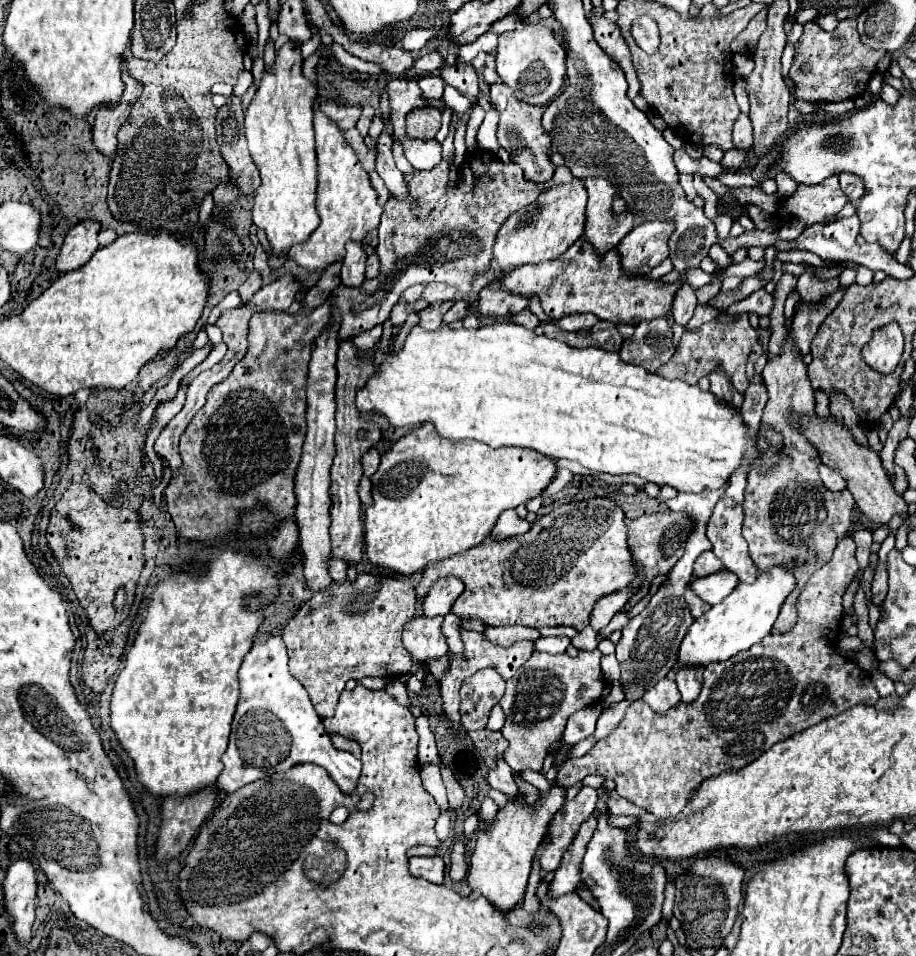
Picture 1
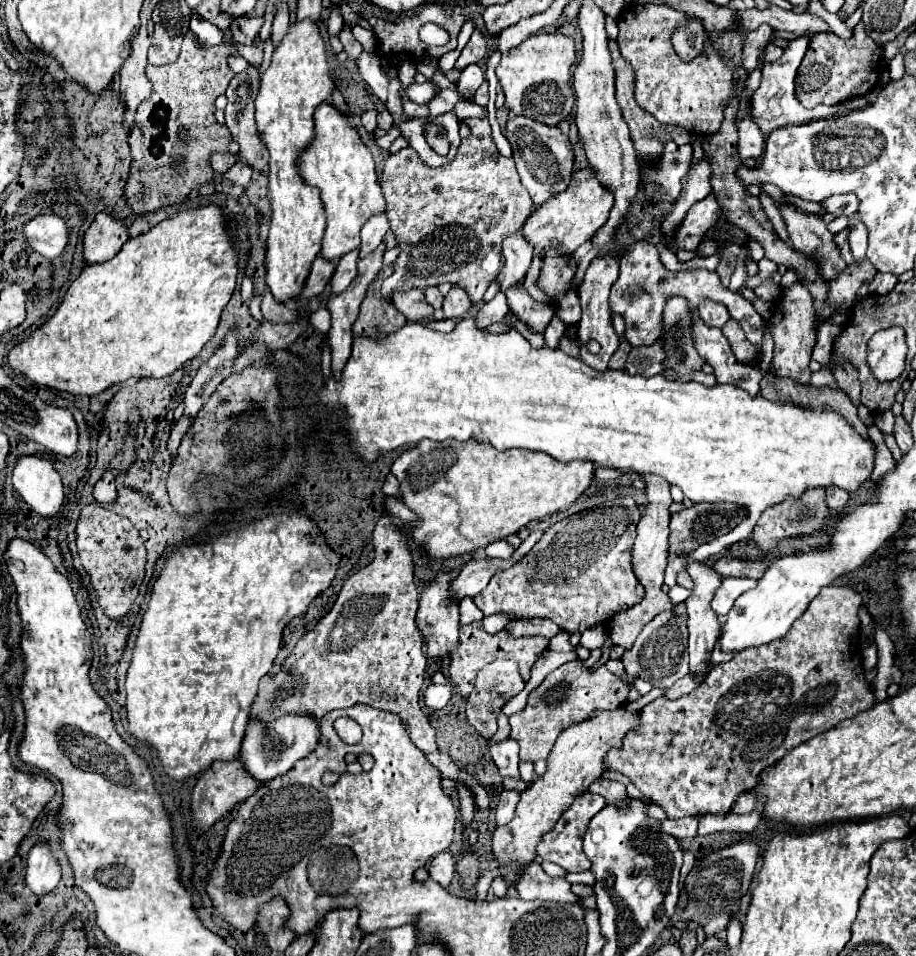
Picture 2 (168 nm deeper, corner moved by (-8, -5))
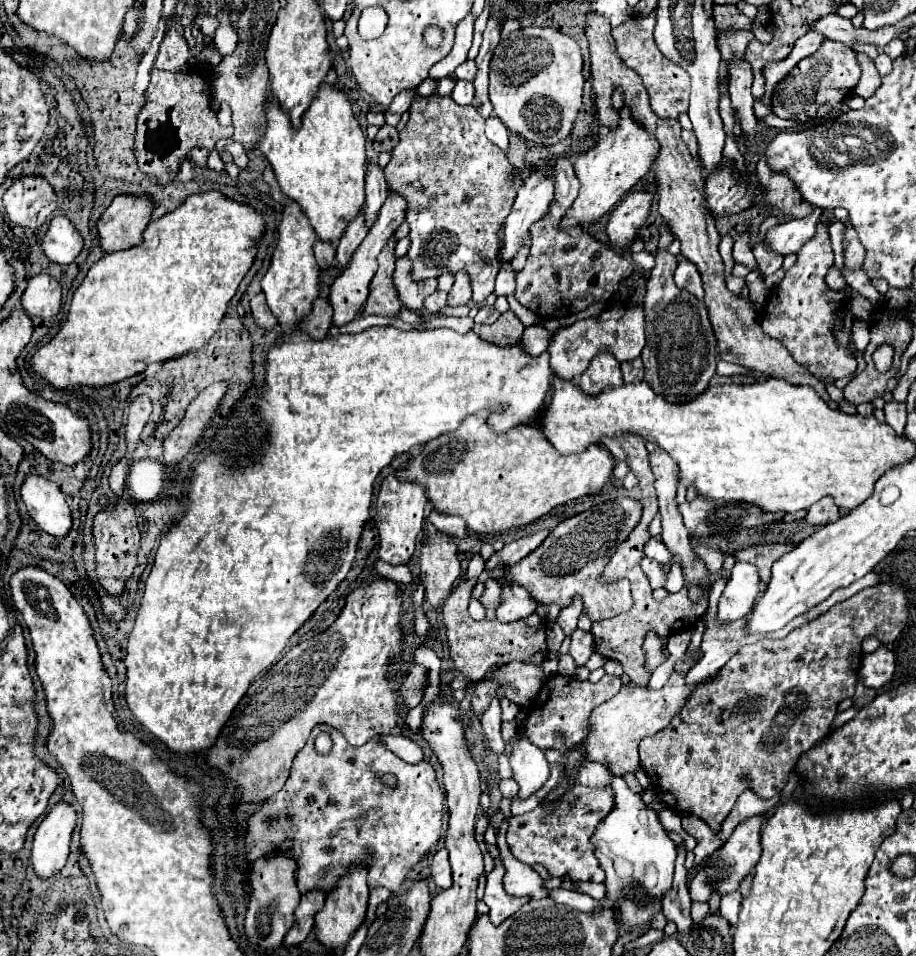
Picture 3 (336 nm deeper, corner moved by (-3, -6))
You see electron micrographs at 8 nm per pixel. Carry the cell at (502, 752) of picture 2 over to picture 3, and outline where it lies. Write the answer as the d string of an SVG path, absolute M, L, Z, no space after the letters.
M494 698L480 720L482 728L484 728L484 736L488 740L488 746L496 756L500 756L504 752L504 746L506 746L502 740L502 734L500 734L500 714L502 714L500 698Z

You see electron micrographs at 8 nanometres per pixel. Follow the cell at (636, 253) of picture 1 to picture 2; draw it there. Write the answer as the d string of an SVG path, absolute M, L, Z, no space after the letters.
M709 195L703 201L695 203L689 209L689 213L687 213L685 221L681 223L681 227L677 229L675 245L671 249L677 251L679 247L683 247L687 251L695 251L697 245L701 243L701 237L705 237L707 231L717 225L721 215L723 215L723 209L717 203L715 195Z

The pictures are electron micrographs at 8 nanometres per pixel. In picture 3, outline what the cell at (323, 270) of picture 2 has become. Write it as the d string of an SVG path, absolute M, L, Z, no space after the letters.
M318 240L316 246L314 246L314 254L316 254L316 262L318 262L318 266L322 270L334 266L334 254L336 254L336 250L334 250L332 244L324 244L324 242Z

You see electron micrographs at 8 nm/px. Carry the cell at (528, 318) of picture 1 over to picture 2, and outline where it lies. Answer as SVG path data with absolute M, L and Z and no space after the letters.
M517 285L517 289L507 289L505 291L509 307L519 315L521 321L525 321L535 333L543 331L547 327L547 323L553 317L553 309L547 303L535 303L531 299L531 295L527 293L525 285Z

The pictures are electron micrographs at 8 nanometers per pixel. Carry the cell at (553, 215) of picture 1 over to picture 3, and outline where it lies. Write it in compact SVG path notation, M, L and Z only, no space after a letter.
M624 108L618 130L606 132L594 148L586 154L578 156L574 162L576 178L580 180L580 194L566 210L560 228L570 226L588 226L598 222L606 212L610 212L636 184L638 180L650 170L654 158L658 154L658 142L648 134L640 124L634 122L628 108Z

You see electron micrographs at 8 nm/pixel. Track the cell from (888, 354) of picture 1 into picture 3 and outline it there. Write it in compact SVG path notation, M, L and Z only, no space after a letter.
M878 346L876 352L872 354L872 360L874 360L874 366L878 372L888 372L892 366L892 358L894 358L892 346Z

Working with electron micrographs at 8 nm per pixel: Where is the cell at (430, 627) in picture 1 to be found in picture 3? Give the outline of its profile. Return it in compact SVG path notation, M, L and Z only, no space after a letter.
M426 526L426 534L428 534L428 542L420 554L420 582L424 586L424 600L430 606L438 608L452 592L462 570L460 570L460 562L456 558L456 546L446 536L442 536L434 526Z

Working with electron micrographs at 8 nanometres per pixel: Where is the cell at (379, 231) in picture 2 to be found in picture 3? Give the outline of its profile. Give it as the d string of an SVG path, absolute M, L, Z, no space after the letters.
M368 164L366 172L366 202L364 202L364 218L366 226L372 228L378 220L380 208L384 206L388 198L388 186L384 180L384 172L378 164Z

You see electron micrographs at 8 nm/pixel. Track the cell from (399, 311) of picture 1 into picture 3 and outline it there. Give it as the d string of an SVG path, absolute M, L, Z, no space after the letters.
M398 258L396 260L396 270L394 270L394 286L398 290L402 306L406 306L410 310L420 310L424 298L436 290L436 280L414 282L412 276L410 276L408 260Z

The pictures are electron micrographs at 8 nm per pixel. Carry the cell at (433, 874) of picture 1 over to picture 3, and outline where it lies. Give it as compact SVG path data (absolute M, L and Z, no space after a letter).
M442 848L434 854L432 866L430 866L430 880L440 888L450 888L452 886L452 872L450 872L450 862L448 862L448 850L446 848Z

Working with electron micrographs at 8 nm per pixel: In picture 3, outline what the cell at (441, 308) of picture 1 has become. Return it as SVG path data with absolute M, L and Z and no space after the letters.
M458 272L454 276L454 286L448 292L448 306L460 306L460 304L468 304L472 290L470 290L470 278L464 272Z

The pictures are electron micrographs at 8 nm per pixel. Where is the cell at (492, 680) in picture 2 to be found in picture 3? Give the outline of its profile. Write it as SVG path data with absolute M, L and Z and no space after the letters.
M508 662L492 672L492 676L482 678L474 686L472 696L472 712L476 718L482 718L482 714L488 710L492 698L504 696L508 700L516 700L518 706L530 706L532 698L540 692L540 686L544 686L544 672L540 666L528 664L528 662Z

